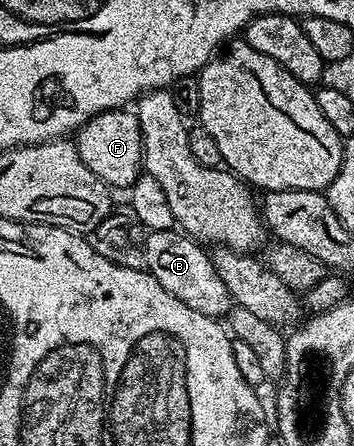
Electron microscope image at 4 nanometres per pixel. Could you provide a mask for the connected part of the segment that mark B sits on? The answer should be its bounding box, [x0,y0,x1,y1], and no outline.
[146,228,232,319]

